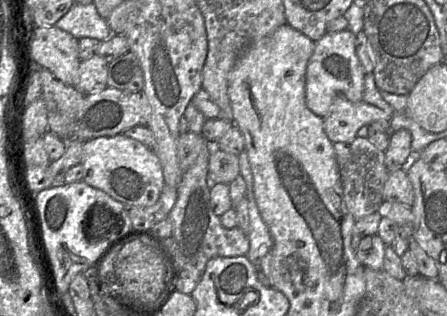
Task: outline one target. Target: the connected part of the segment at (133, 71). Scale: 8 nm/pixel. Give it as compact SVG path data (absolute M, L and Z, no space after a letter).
M128 52L107 65L107 86L130 93L143 92L144 73L136 55Z

